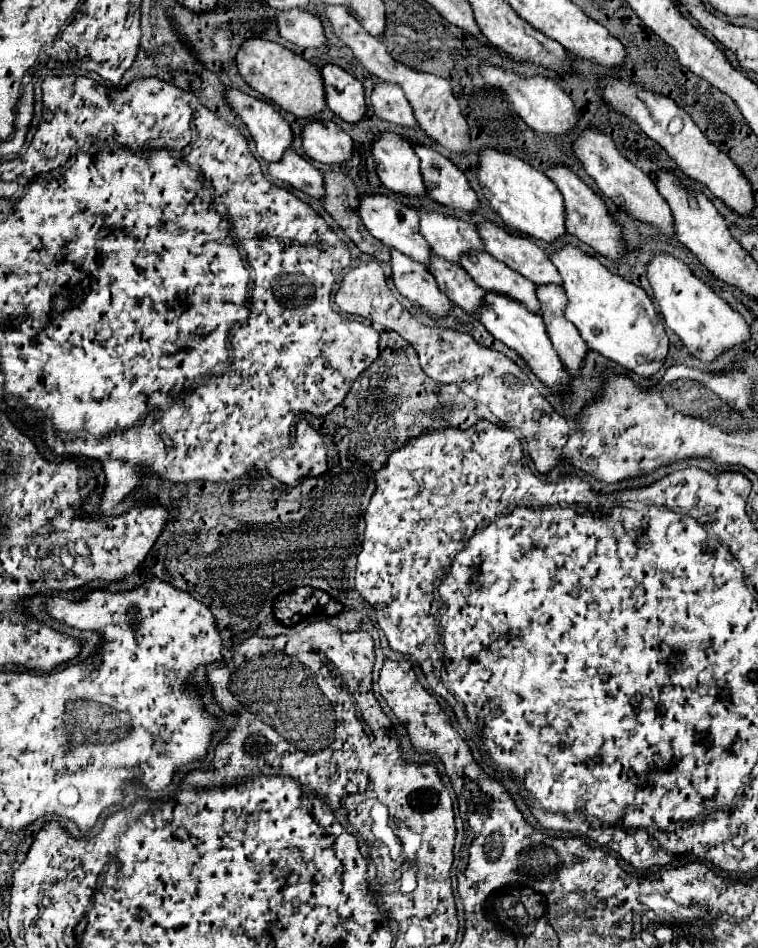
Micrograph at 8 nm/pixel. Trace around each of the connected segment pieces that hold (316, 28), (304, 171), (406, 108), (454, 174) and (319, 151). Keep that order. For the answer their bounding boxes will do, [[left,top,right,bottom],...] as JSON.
[[277,7,325,47],[269,149,323,199],[369,79,417,127],[413,143,479,211],[301,121,351,165]]

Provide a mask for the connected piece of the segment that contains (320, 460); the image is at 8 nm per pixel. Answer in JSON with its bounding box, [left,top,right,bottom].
[267,423,327,485]

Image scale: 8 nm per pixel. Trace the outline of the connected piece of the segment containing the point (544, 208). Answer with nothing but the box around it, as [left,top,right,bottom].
[475,147,565,241]

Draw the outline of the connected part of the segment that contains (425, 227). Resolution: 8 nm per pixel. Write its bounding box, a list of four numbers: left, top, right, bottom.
[417,207,483,263]

